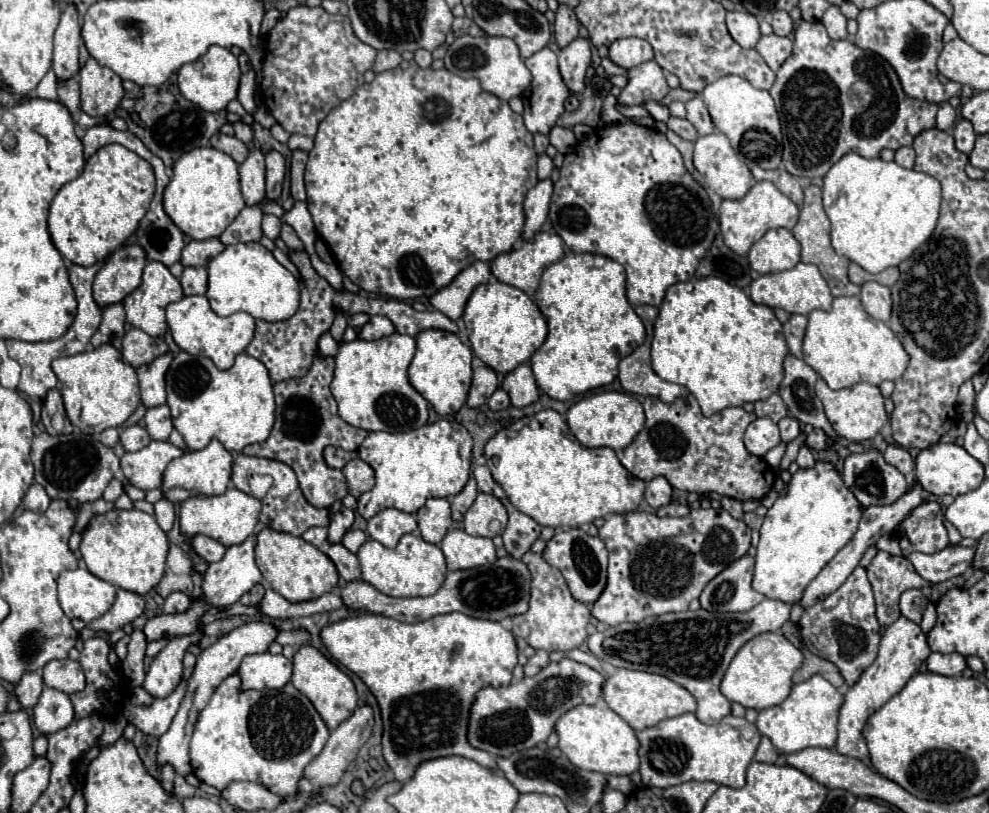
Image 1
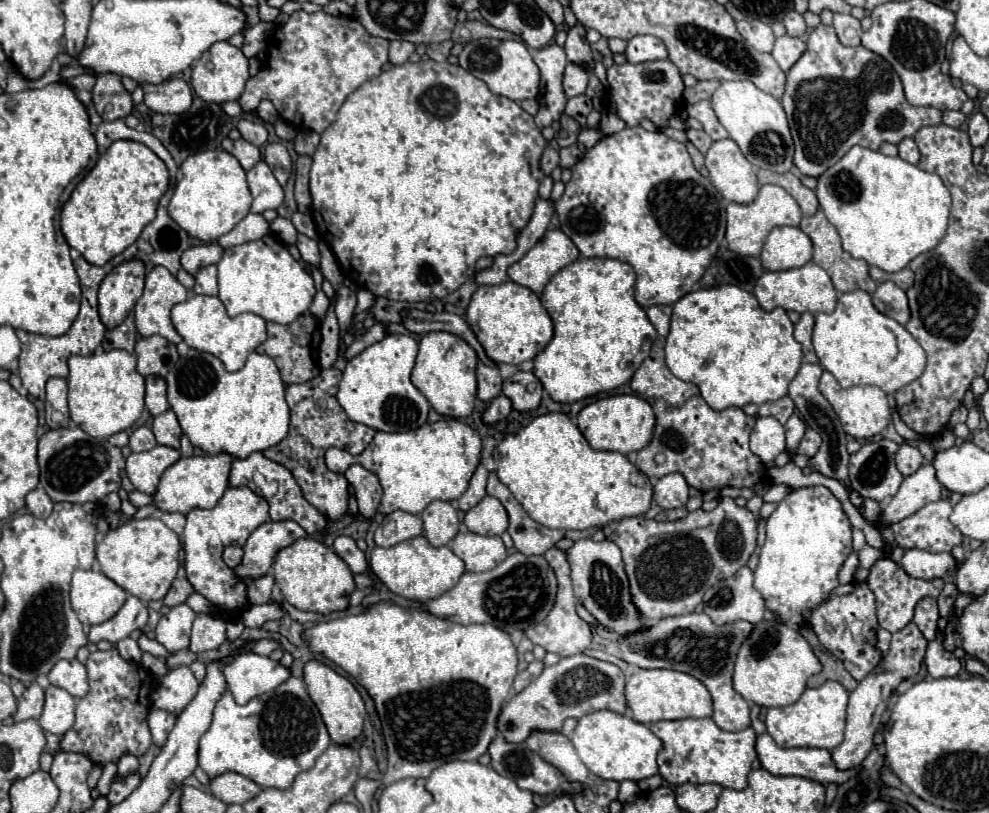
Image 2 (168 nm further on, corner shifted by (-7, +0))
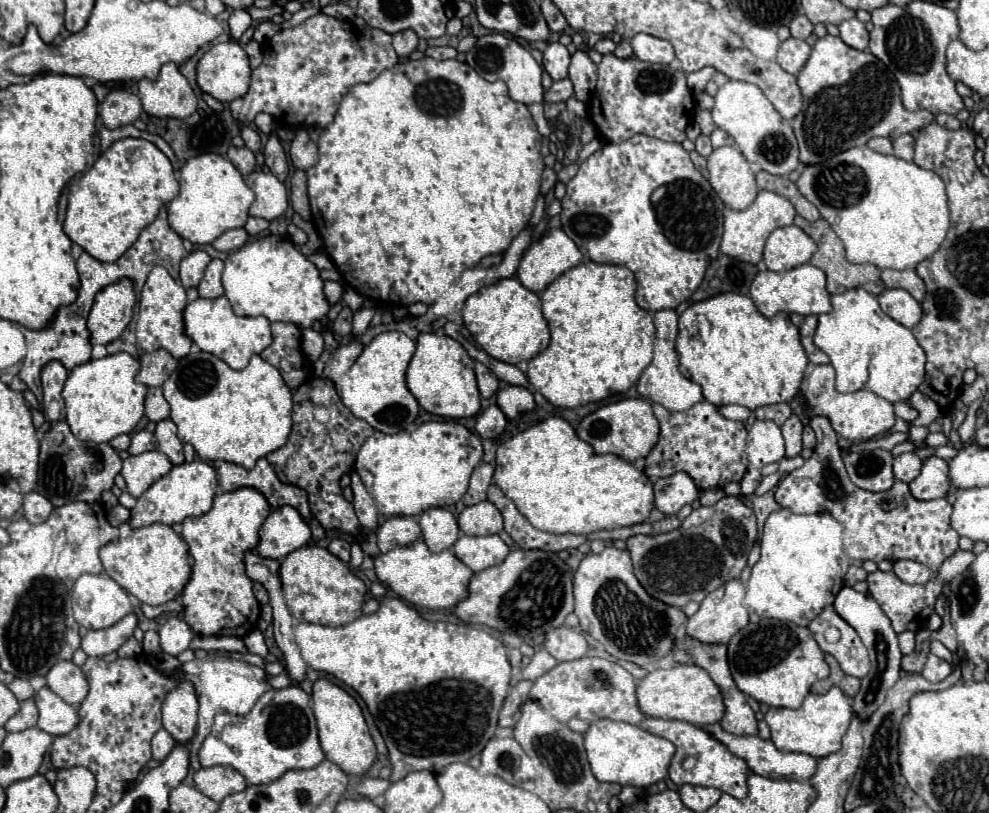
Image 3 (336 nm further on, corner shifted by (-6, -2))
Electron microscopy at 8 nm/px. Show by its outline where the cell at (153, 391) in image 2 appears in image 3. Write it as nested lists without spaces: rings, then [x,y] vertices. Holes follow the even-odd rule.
[[[151,387],[147,391],[147,395],[145,395],[145,415],[155,423],[169,417],[169,403],[165,401],[161,387]]]

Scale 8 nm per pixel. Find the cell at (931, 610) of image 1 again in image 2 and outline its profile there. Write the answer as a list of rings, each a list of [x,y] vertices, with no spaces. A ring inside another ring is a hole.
[[[937,629],[936,639],[928,643],[926,655],[924,655],[926,671],[930,677],[940,679],[940,677],[956,677],[960,671],[960,661],[952,655],[952,651],[944,649],[943,637]]]

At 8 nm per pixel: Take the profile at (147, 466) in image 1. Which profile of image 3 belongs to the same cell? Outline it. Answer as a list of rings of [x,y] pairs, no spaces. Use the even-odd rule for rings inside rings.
[[[147,451],[141,455],[131,455],[123,461],[121,475],[127,481],[127,491],[133,497],[141,497],[157,479],[169,473],[173,463],[161,451]]]

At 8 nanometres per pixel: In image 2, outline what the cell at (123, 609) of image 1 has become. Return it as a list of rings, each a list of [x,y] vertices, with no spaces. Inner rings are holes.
[[[128,595],[122,609],[108,621],[100,625],[92,625],[88,633],[90,643],[108,641],[116,645],[118,641],[126,639],[134,629],[142,629],[148,621],[148,607],[134,595]]]

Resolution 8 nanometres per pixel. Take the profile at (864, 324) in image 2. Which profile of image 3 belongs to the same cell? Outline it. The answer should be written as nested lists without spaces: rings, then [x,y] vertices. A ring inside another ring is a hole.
[[[861,287],[833,295],[831,305],[833,305],[833,309],[829,313],[819,315],[819,325],[817,325],[813,341],[823,353],[829,355],[831,365],[837,371],[837,389],[841,393],[867,389],[891,403],[907,401],[911,397],[911,393],[917,391],[917,387],[921,385],[923,375],[925,375],[925,353],[919,347],[919,343],[915,341],[913,333],[907,327],[903,327],[901,323],[893,321],[887,313],[883,313],[877,303],[877,297],[867,293]]]

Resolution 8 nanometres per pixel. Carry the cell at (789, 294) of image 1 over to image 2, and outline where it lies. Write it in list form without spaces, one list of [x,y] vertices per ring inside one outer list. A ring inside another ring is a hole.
[[[806,263],[796,269],[788,271],[764,271],[762,277],[756,281],[754,295],[764,311],[772,311],[776,307],[782,307],[786,311],[798,311],[798,313],[832,313],[836,307],[836,289],[830,281],[830,275],[818,267],[816,263]]]

